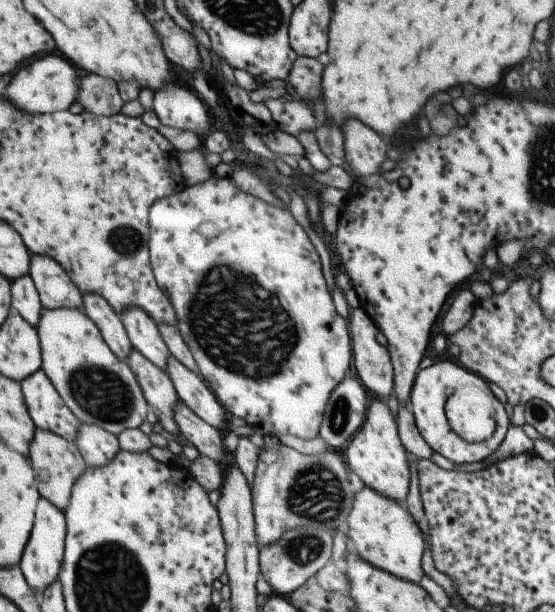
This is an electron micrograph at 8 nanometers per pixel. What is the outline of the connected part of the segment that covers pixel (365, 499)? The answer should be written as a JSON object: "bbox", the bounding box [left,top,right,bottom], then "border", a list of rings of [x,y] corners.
{"bbox":[344,485,424,583],"border":[[[363,485],[354,494],[344,530],[349,538],[348,549],[352,549],[365,562],[409,582],[418,583],[424,575],[420,565],[424,548],[421,530],[413,516],[396,500]]]}

